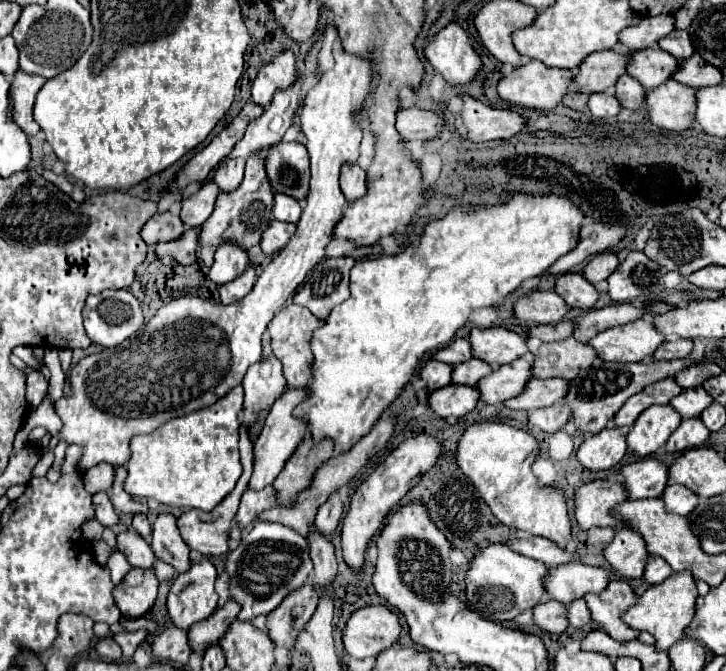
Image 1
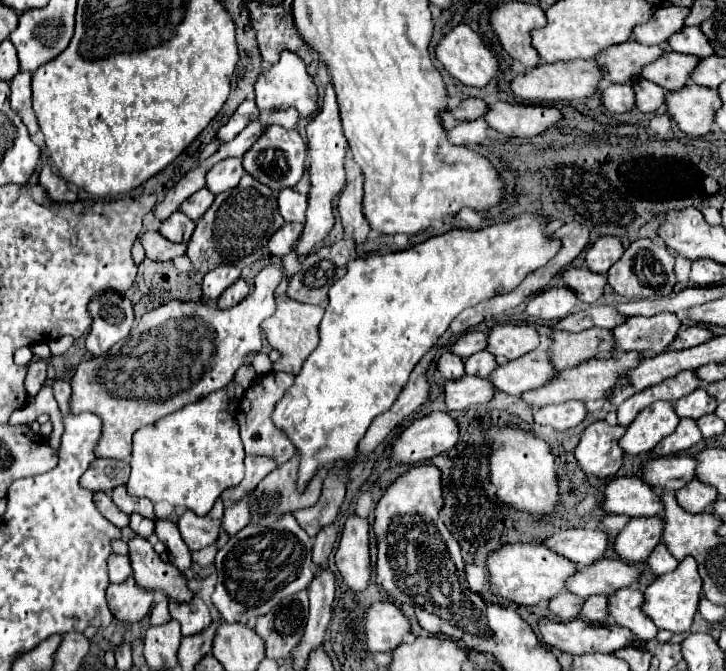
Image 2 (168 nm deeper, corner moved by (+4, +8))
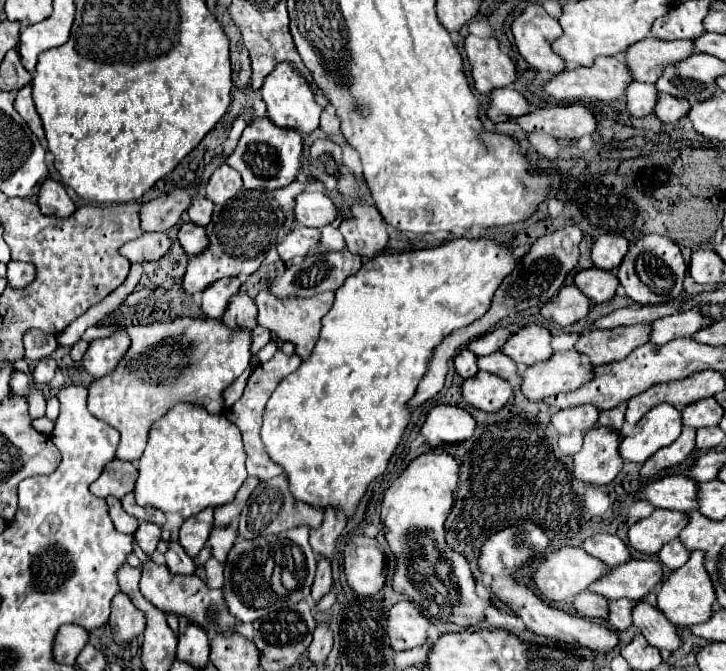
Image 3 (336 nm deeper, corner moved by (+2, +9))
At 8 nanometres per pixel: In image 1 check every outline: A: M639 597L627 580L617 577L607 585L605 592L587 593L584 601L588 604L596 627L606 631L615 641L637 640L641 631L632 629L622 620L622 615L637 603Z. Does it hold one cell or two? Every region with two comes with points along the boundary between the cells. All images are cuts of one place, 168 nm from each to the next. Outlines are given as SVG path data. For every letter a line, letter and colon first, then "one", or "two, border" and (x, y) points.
A: one

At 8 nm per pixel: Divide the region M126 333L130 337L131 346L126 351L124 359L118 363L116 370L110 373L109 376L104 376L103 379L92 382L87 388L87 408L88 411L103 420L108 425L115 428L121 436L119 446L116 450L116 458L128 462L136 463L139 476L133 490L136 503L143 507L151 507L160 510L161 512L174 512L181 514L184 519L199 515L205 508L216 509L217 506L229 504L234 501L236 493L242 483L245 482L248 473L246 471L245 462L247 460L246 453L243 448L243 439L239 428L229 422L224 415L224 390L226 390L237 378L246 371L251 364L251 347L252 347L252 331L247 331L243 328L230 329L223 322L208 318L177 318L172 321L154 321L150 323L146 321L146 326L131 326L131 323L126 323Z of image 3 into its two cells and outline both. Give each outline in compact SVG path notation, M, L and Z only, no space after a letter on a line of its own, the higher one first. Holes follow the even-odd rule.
M208 318L146 321L146 326L126 323L131 346L116 370L87 388L88 411L115 428L121 436L116 458L136 463L147 446L155 421L176 404L201 406L210 414L224 411L224 390L251 364L252 331L230 329Z
M176 404L152 425L147 446L141 458L136 461L139 472L133 490L136 503L164 513L178 512L184 519L199 515L205 508L216 509L217 506L229 504L234 501L238 489L248 477L246 460L240 430L228 421L224 413L210 414L195 404Z

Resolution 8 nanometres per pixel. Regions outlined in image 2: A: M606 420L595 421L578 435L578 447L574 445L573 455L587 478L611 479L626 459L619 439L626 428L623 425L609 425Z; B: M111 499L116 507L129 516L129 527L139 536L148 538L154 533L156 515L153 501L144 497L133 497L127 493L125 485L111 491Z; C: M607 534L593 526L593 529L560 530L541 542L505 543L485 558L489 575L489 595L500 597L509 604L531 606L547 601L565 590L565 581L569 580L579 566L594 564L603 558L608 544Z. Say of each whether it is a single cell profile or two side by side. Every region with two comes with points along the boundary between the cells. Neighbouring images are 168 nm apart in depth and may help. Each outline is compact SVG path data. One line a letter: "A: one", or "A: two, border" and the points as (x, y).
A: one
B: two, border (129, 516), (132, 512), (139, 512), (148, 518), (155, 519)
C: two, border (540, 543), (564, 556), (577, 567)

